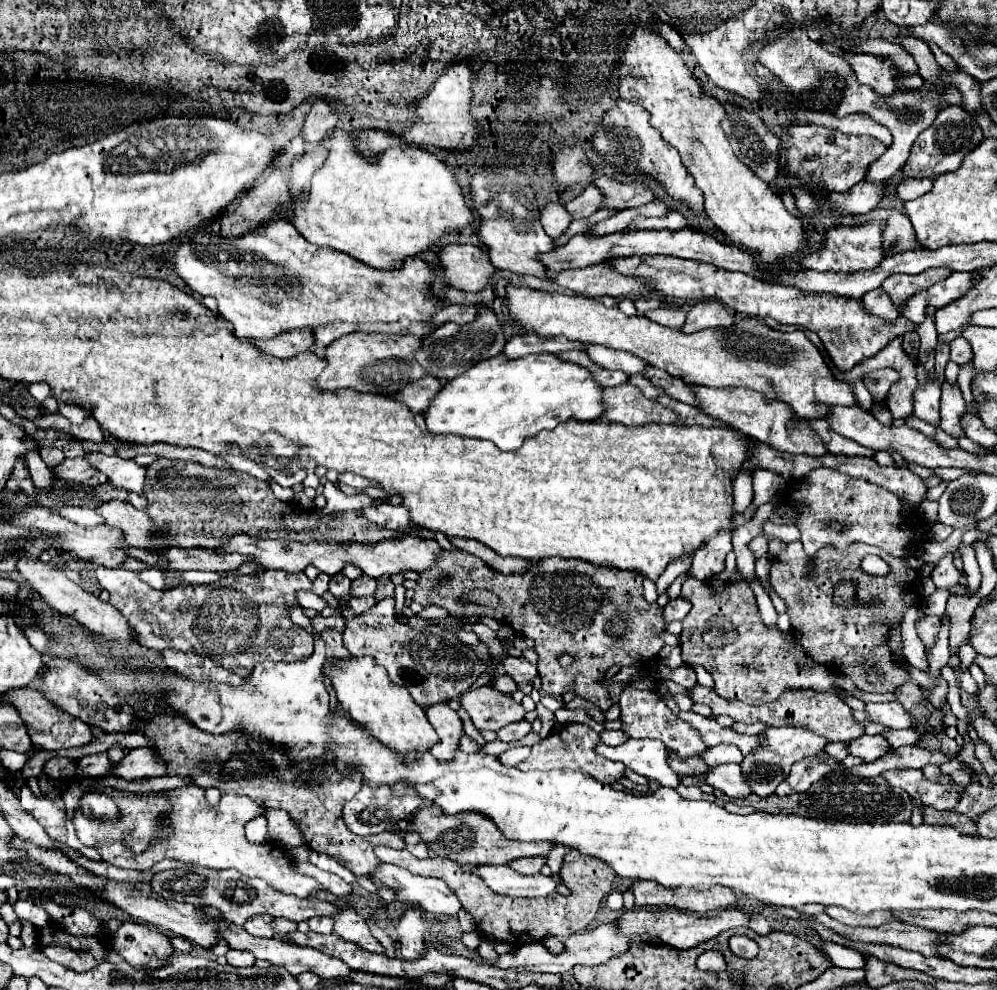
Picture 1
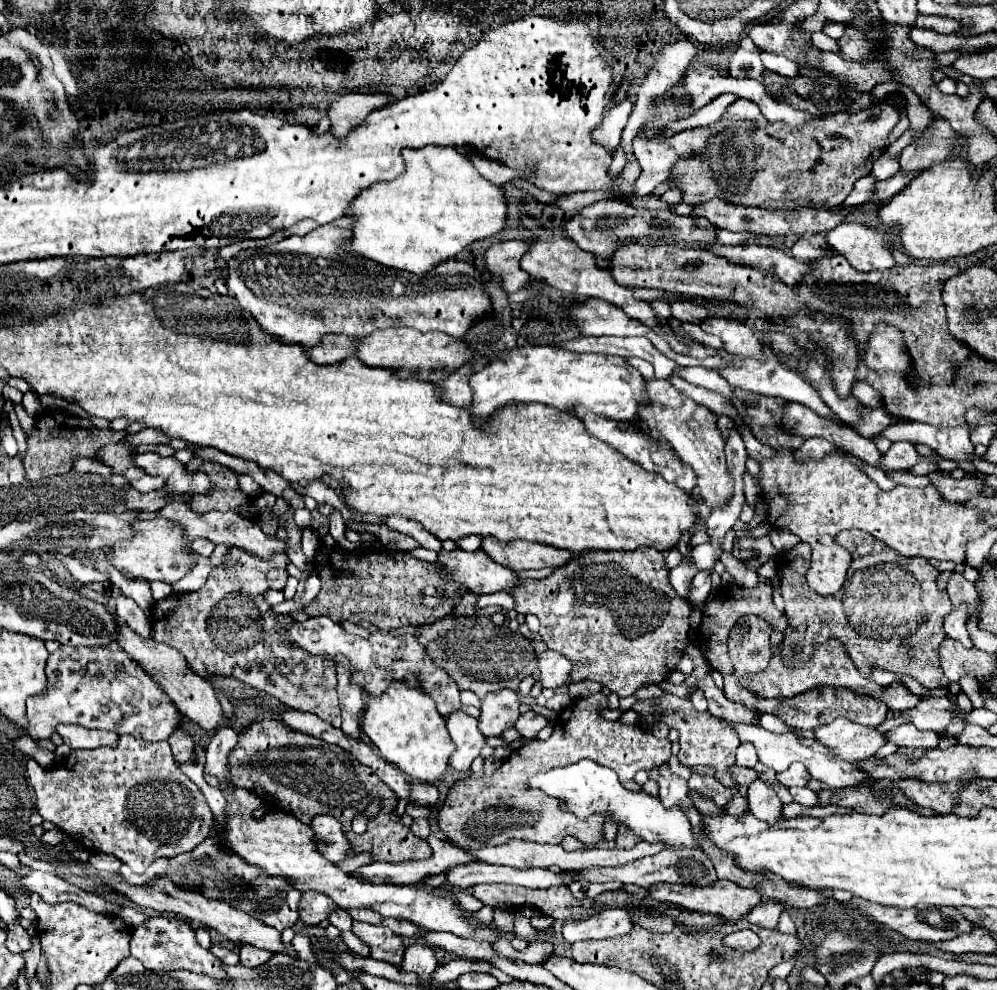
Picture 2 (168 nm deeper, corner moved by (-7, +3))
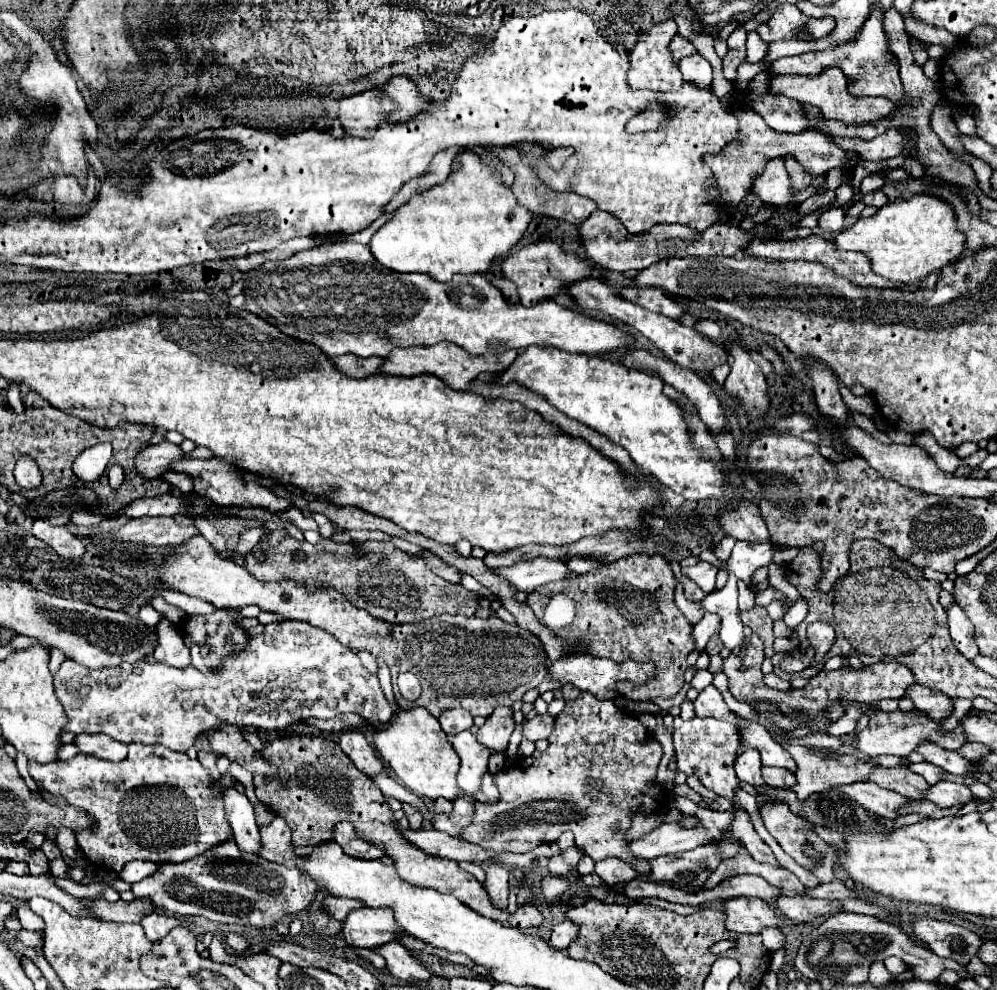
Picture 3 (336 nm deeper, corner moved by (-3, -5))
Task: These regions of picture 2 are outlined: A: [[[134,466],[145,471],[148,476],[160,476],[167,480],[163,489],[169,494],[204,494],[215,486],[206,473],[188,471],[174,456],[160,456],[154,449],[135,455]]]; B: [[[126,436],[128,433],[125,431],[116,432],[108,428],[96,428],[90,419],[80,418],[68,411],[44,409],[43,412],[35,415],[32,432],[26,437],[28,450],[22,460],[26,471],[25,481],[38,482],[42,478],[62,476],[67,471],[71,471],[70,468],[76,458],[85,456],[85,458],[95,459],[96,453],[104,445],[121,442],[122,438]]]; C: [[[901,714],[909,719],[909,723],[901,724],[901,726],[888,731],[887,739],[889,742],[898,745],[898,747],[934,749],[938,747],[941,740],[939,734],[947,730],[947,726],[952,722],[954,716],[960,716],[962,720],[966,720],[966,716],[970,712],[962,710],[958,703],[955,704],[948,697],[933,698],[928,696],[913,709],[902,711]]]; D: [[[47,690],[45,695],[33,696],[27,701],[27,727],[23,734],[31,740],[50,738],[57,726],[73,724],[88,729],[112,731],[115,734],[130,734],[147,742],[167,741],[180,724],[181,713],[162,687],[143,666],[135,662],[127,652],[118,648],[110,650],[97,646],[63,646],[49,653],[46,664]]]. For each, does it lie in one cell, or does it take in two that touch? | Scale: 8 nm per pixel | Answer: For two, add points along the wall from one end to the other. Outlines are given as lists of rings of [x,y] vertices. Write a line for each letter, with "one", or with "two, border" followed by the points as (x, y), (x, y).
A: one
B: one
C: two, border (909, 723), (913, 723), (919, 729), (932, 730), (938, 735)
D: one

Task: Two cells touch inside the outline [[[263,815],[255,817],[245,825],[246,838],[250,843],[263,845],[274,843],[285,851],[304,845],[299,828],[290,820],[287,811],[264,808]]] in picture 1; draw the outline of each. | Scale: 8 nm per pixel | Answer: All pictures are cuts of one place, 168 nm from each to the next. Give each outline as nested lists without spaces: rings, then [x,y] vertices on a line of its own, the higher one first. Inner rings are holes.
[[[264,808],[264,811],[263,816],[268,823],[270,843],[279,845],[285,851],[304,845],[302,834],[299,834],[298,826],[290,820],[287,811],[273,808]]]
[[[261,814],[255,817],[245,825],[246,838],[250,843],[263,845],[270,843],[268,835],[268,823],[265,817]]]

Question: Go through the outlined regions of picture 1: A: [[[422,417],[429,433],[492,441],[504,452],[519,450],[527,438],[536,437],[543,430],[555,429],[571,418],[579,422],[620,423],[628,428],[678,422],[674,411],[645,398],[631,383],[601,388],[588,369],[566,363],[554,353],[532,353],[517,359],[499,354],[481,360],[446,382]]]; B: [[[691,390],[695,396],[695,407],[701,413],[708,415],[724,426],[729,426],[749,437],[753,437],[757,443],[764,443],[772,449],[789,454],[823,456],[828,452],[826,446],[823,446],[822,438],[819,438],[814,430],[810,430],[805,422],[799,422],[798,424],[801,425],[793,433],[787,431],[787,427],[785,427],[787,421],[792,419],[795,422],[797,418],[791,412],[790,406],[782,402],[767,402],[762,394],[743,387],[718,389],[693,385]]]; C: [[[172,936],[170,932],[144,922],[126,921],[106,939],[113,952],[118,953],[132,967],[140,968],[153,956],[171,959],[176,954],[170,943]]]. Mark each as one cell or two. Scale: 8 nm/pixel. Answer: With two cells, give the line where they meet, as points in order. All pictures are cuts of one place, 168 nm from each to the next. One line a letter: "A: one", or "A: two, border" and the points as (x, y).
A: two, border (603, 388), (601, 392), (603, 409), (596, 419)
B: one
C: one

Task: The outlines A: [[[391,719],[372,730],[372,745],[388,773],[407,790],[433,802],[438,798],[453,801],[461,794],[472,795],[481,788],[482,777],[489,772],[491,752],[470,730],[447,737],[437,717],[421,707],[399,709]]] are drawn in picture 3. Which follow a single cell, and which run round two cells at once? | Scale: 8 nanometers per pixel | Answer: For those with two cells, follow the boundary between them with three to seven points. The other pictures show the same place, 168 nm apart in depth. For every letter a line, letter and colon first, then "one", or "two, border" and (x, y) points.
A: two, border (448, 737), (447, 740), (459, 758), (456, 782), (462, 793)

